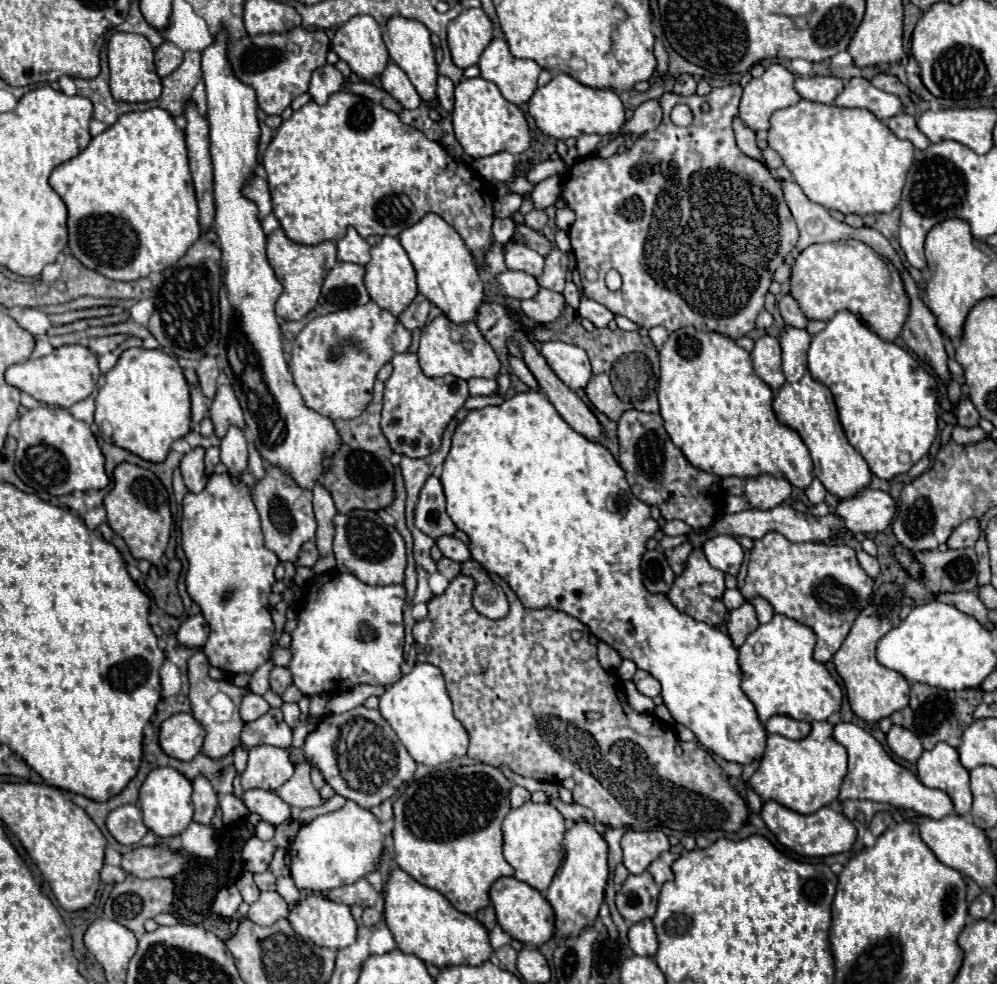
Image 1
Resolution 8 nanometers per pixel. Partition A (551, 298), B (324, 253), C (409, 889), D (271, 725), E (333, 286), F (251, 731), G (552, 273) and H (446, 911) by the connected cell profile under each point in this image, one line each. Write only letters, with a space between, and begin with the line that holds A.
A
B
C H
D F
E
G

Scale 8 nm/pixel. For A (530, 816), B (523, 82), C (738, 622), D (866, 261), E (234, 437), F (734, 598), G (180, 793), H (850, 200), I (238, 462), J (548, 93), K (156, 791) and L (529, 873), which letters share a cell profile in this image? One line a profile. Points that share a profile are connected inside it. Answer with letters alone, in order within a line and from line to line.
A L
B
C
D
E I
F
G K
H
J

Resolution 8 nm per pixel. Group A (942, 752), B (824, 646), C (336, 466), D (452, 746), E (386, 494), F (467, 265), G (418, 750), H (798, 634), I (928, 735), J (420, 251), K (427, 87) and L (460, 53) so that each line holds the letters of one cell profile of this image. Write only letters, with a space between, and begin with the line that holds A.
A
B
C E
D G
F J
H
I
K
L

